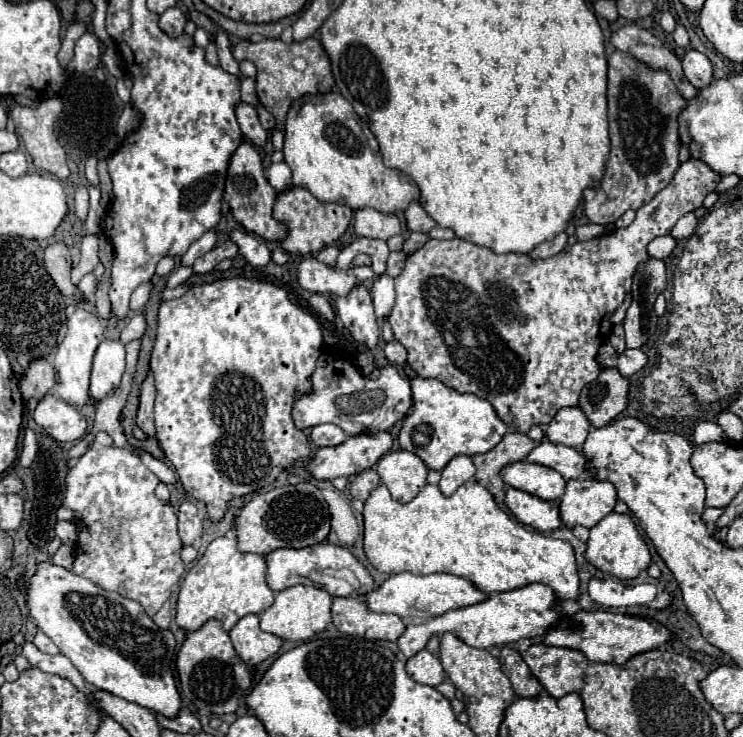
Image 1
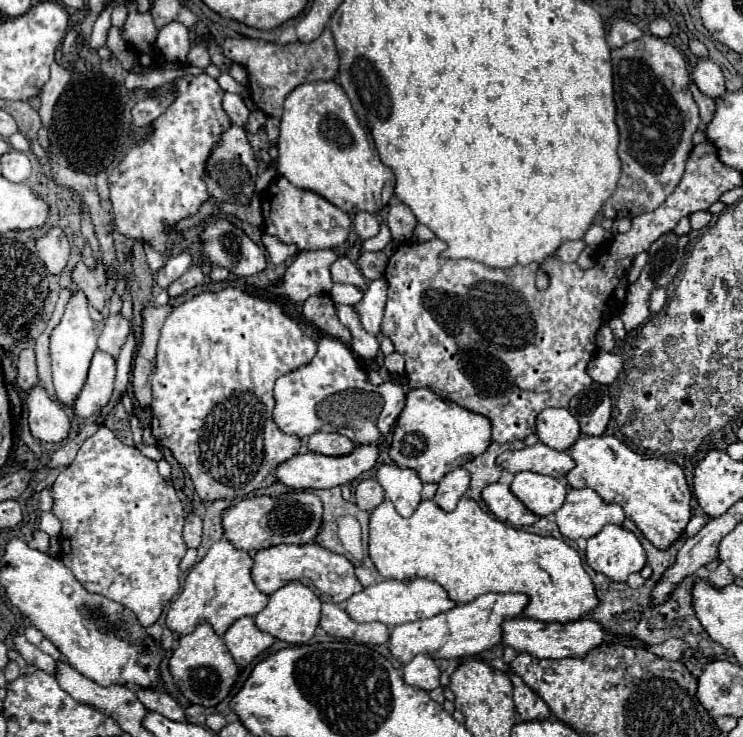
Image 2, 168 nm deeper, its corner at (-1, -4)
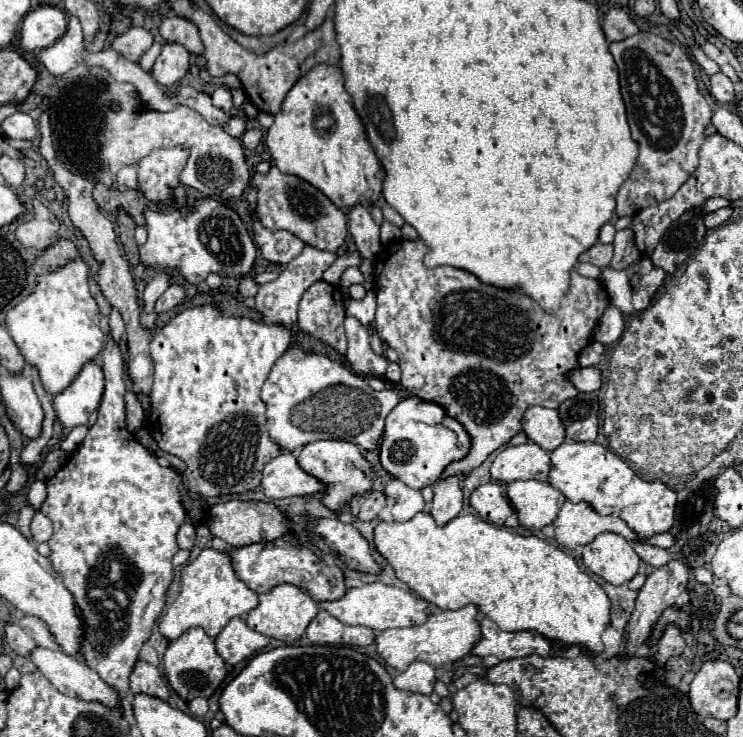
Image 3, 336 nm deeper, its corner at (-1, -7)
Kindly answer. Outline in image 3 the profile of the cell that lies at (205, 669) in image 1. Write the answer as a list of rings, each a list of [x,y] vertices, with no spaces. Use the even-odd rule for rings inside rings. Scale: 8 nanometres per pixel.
[[[190,628],[180,638],[168,644],[164,652],[164,674],[170,686],[176,690],[176,694],[186,702],[190,702],[198,696],[210,698],[216,692],[216,688],[224,682],[226,666],[214,648],[214,640],[208,638],[202,628]]]

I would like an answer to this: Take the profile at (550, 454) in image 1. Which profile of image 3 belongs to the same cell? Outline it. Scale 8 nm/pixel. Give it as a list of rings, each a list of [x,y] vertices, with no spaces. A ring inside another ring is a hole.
[[[526,442],[520,446],[506,446],[494,458],[490,474],[492,480],[498,482],[514,482],[514,480],[548,480],[550,470],[550,454],[534,442]]]

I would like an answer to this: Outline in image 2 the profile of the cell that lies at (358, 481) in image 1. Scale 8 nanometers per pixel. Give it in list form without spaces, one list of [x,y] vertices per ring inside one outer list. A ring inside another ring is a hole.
[[[374,477],[362,479],[362,481],[356,485],[354,501],[356,501],[358,509],[370,511],[370,509],[374,509],[376,505],[380,505],[380,503],[384,501],[384,489],[380,487],[380,483],[378,483]]]

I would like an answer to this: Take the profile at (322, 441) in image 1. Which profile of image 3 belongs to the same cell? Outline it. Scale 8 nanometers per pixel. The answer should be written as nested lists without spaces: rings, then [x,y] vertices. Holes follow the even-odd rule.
[[[318,440],[318,442],[304,446],[298,452],[296,460],[306,474],[312,474],[316,480],[320,480],[324,484],[322,502],[332,512],[344,510],[344,506],[354,496],[364,496],[366,492],[372,490],[374,470],[370,466],[370,462],[360,454],[356,444],[350,444],[350,442],[344,442],[344,440]]]

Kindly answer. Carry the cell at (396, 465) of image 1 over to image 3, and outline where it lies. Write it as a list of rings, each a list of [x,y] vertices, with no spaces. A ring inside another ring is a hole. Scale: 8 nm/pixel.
[[[392,478],[386,484],[384,494],[386,494],[386,505],[378,515],[382,521],[406,522],[424,510],[424,498],[420,490],[414,490],[396,478]]]

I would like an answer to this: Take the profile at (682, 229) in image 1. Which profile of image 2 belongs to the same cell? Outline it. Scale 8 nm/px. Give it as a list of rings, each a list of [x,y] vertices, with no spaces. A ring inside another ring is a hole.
[[[696,211],[690,215],[690,227],[692,229],[704,229],[712,221],[712,215],[708,211]]]

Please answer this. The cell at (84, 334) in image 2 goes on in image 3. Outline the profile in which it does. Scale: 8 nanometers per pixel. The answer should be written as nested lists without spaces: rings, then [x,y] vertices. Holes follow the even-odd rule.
[[[78,256],[64,266],[36,278],[36,288],[6,312],[6,328],[30,366],[36,366],[46,392],[60,394],[70,386],[82,366],[104,348],[100,308],[88,286],[90,266]]]

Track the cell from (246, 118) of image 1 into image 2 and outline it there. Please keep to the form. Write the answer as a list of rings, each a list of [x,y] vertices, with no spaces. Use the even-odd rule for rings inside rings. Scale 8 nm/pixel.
[[[226,93],[224,99],[222,99],[222,107],[224,107],[224,111],[228,113],[228,117],[230,117],[232,123],[236,123],[236,125],[240,125],[240,127],[244,127],[244,125],[248,123],[250,111],[248,111],[248,107],[244,105],[244,101],[242,101],[240,95],[236,95],[236,93]]]

